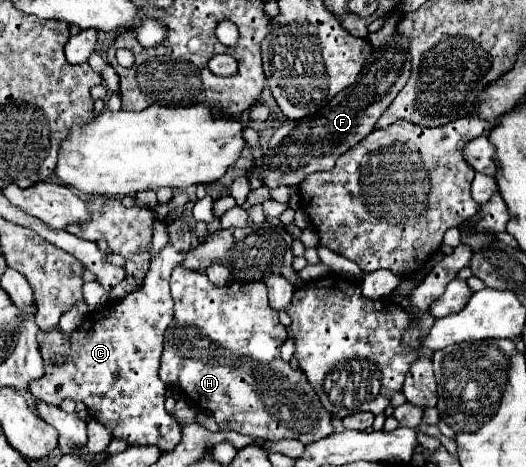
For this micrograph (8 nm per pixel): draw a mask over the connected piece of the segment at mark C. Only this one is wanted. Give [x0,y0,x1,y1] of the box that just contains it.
[29,217,191,451]

